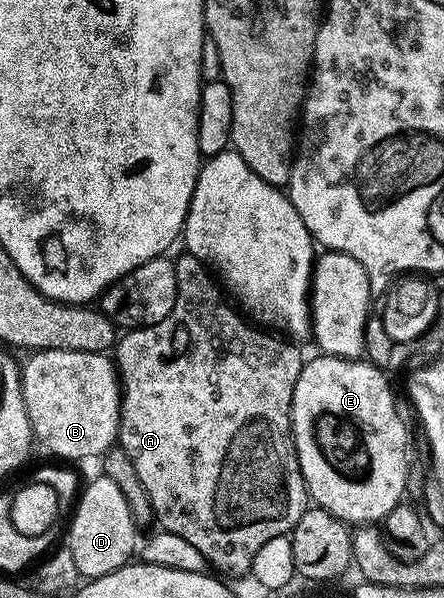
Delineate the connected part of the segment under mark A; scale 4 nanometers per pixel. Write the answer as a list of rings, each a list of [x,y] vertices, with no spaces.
[[[184,251],[182,255],[174,257],[173,260],[177,278],[177,302],[173,310],[169,310],[169,314],[153,326],[124,331],[114,345],[113,360],[117,365],[122,387],[122,408],[117,444],[118,447],[123,448],[125,454],[133,462],[134,469],[137,470],[141,486],[144,487],[148,502],[151,503],[152,517],[156,521],[159,519],[158,527],[165,532],[181,534],[185,542],[190,542],[196,550],[201,550],[208,565],[212,569],[216,568],[214,569],[216,573],[224,572],[224,574],[219,573],[224,577],[243,576],[246,572],[248,575],[252,571],[253,558],[257,558],[257,550],[261,550],[263,544],[270,544],[273,538],[288,535],[301,518],[301,514],[309,507],[307,487],[295,453],[295,439],[291,437],[293,388],[297,386],[297,378],[303,369],[305,356],[299,353],[299,348],[295,345],[298,343],[287,338],[278,340],[277,337],[270,336],[267,333],[270,331],[248,322],[234,307],[231,309],[227,305],[228,297],[221,291],[220,285],[214,279],[211,281],[207,277],[208,265],[189,251]]]

